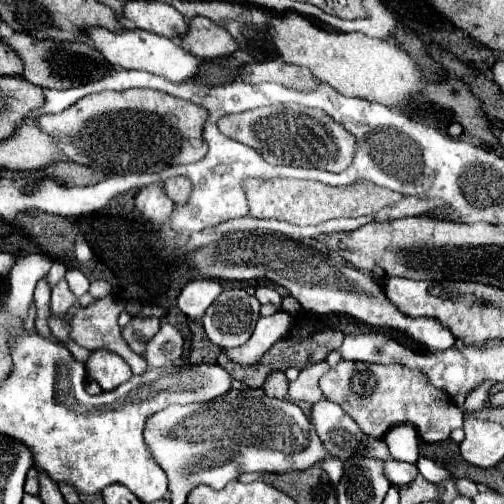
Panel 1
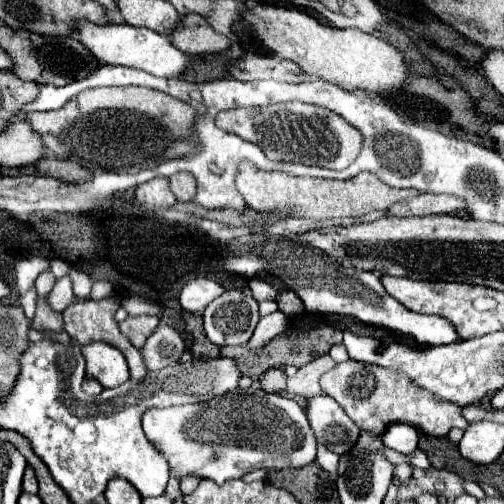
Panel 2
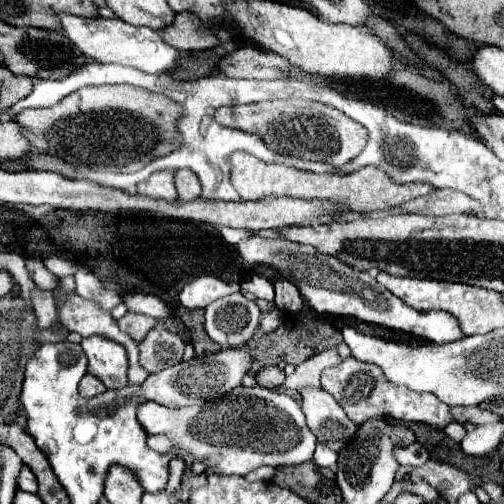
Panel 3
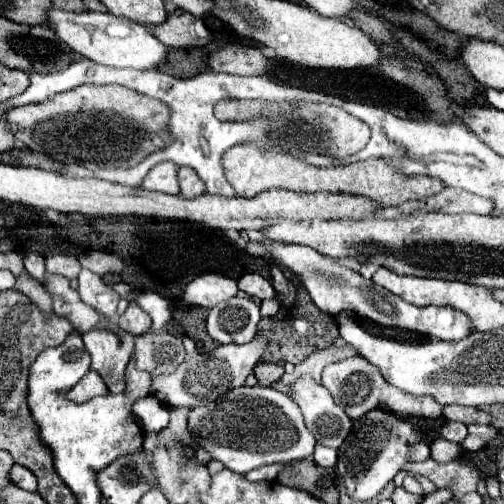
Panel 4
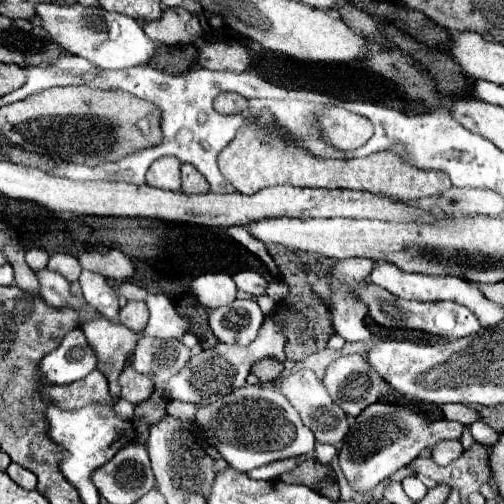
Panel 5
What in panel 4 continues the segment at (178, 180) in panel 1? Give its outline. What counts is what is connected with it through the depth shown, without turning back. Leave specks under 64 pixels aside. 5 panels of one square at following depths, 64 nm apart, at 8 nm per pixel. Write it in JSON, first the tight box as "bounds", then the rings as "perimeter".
{"bounds":[178,166,206,198],"perimeter":[[[182,166],[178,170],[178,180],[180,180],[182,196],[186,196],[186,198],[196,198],[196,196],[206,192],[202,178],[192,168],[188,168],[188,166]]]}

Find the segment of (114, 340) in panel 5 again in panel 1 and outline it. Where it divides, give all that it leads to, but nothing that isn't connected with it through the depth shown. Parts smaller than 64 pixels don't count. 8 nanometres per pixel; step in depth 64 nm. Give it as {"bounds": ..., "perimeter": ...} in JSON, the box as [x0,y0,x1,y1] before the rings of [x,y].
{"bounds":[86,348,132,390],"perimeter":[[[104,348],[90,352],[86,360],[86,372],[102,386],[102,390],[114,390],[132,376],[128,364],[120,356]]]}

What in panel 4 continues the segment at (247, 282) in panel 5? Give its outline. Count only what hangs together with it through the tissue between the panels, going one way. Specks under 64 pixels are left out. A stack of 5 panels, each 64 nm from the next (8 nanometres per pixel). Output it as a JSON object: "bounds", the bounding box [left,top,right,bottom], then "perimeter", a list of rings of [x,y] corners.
{"bounds":[238,272,276,300],"perimeter":[[[246,272],[244,276],[240,276],[238,278],[238,288],[242,292],[254,296],[254,298],[260,298],[260,300],[276,296],[272,284],[266,278],[262,278],[260,274],[256,274],[256,272]]]}

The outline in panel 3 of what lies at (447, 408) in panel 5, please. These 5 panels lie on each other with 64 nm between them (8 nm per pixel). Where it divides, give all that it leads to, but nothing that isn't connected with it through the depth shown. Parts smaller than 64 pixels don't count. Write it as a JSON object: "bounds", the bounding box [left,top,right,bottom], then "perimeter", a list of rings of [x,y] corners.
{"bounds":[450,406,500,424],"perimeter":[[[454,406],[450,408],[452,416],[456,422],[472,422],[472,424],[492,424],[492,422],[498,422],[500,416],[488,412],[488,410],[482,410],[480,406]]]}

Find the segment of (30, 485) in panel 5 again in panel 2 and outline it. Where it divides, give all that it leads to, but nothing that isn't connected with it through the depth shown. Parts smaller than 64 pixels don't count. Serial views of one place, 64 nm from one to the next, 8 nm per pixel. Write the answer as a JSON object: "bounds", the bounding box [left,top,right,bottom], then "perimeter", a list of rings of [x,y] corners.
{"bounds":[22,466,38,494],"perimeter":[[[28,466],[24,472],[24,480],[22,480],[22,490],[28,494],[38,494],[38,480],[34,476],[34,470]]]}

